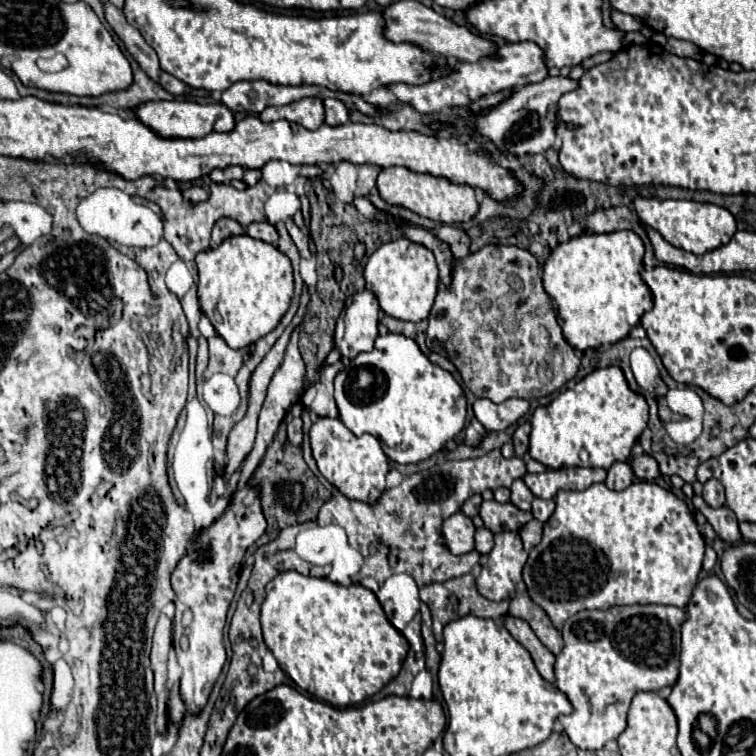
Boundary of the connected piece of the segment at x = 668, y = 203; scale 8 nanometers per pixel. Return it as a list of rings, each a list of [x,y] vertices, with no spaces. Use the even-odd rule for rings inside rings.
[[[636,197],[634,209],[644,225],[654,227],[660,235],[674,247],[684,251],[702,255],[712,251],[732,239],[736,233],[736,221],[732,213],[724,207],[712,203],[698,203],[698,201],[684,201],[684,199],[656,199],[656,197]]]

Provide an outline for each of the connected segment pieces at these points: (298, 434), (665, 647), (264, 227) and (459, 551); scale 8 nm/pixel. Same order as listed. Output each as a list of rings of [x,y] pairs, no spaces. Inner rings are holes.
[[[300,417],[288,419],[286,433],[288,433],[288,441],[290,441],[292,445],[300,445],[300,443],[302,443],[302,419],[300,419]]]
[[[628,605],[612,607],[608,611],[580,611],[572,615],[562,629],[564,649],[556,657],[556,687],[570,699],[574,711],[560,715],[558,721],[564,727],[568,739],[580,749],[604,749],[610,739],[618,739],[626,729],[626,715],[630,701],[638,691],[658,691],[666,685],[674,685],[678,679],[678,655],[680,655],[680,625],[686,619],[686,611],[672,605]]]
[[[266,221],[248,225],[248,227],[246,227],[246,233],[248,233],[252,239],[260,239],[260,241],[266,241],[266,243],[270,243],[270,245],[276,245],[276,243],[278,243],[278,233],[276,233],[276,229],[274,229],[270,223],[266,223]]]
[[[462,511],[454,513],[444,521],[442,535],[444,535],[446,547],[454,555],[464,555],[474,549],[474,525],[472,525],[472,519],[466,517]]]

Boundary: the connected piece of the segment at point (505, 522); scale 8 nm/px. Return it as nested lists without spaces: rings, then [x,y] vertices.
[[[484,501],[480,507],[480,517],[484,527],[492,533],[500,531],[518,531],[526,521],[528,513],[522,513],[512,503],[498,503],[498,501]]]

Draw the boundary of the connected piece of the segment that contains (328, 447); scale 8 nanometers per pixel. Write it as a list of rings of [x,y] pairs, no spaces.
[[[320,417],[310,427],[310,445],[320,473],[348,499],[374,503],[382,495],[388,473],[388,457],[384,455],[380,441],[374,435],[356,437],[344,427],[340,419]]]

